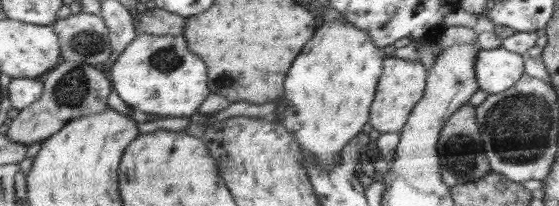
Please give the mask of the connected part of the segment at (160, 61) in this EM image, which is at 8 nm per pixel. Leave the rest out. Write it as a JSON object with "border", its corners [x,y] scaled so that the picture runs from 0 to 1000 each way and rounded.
{"border":[[[326,165],[245,170],[206,291],[193,374],[202,432],[231,519],[292,568],[340,568],[377,447],[369,320],[361,282],[336,252],[335,189]]]}

